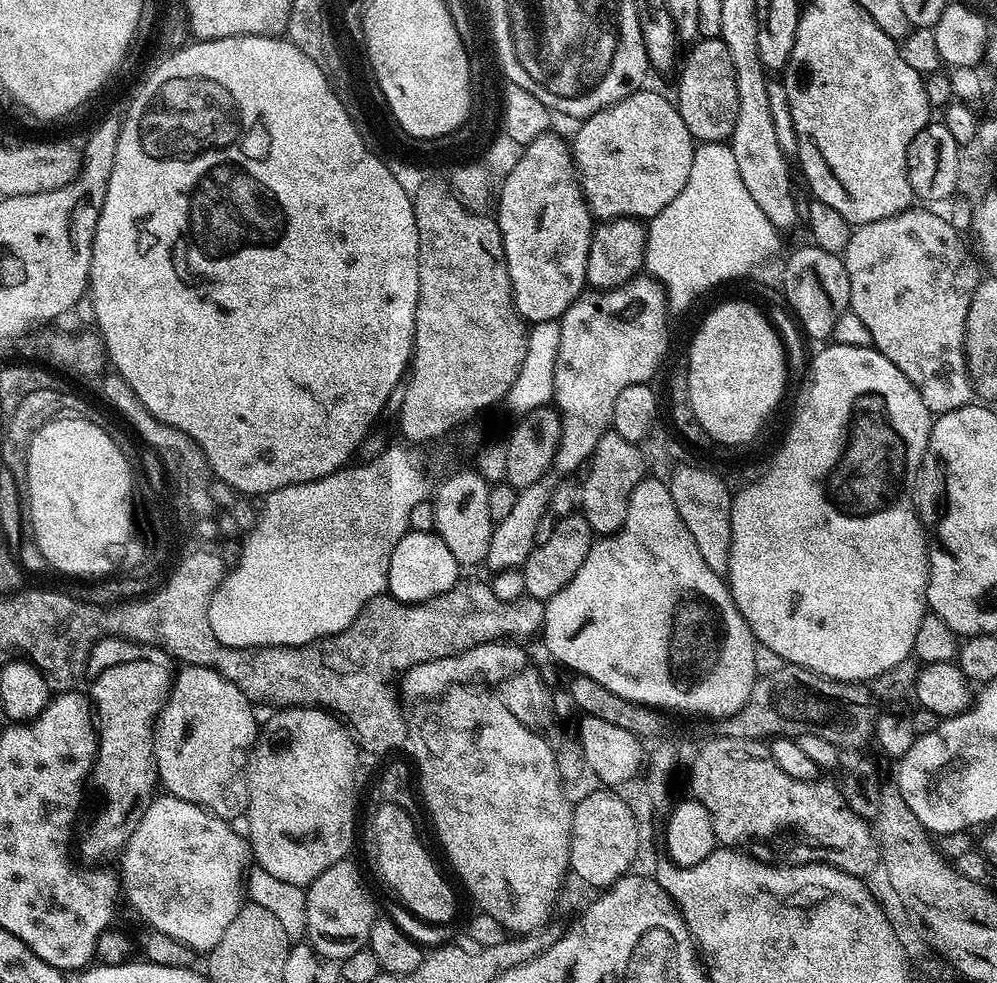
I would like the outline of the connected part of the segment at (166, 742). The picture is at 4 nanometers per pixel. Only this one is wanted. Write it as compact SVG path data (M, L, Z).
M183 665L175 673L168 701L156 718L156 775L163 791L236 822L248 811L246 769L257 735L254 705L234 682L206 666Z

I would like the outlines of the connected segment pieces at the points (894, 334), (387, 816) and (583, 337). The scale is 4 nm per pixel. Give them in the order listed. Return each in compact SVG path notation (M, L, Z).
M913 206L890 218L853 227L850 242L842 254L850 278L850 310L870 330L872 347L890 358L910 378L922 402L934 414L958 410L974 400L968 363L964 360L964 323L978 275L964 239L950 222L941 218L939 211Z
M380 802L376 813L372 816L372 836L376 839L376 864L380 867L380 876L396 891L395 899L404 907L408 908L414 915L419 916L426 923L451 925L456 916L456 908L448 899L452 896L452 888L444 881L438 865L432 861L426 845L420 841L416 833L416 824L413 813L402 810L402 806Z
M644 274L616 288L585 291L564 311L558 321L560 337L552 386L552 400L560 418L560 441L552 462L553 473L560 476L579 473L591 460L598 438L612 428L614 402L618 402L618 394L622 394L626 386L646 384L653 379L651 376L659 370L668 352L668 311L670 305L663 287Z

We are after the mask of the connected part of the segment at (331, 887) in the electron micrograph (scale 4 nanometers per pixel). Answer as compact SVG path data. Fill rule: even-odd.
M352 858L334 862L306 888L306 940L321 957L333 962L350 958L354 950L367 948L370 926L378 918L376 904L364 885L364 876Z

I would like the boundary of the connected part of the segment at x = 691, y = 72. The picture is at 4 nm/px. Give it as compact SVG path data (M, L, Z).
M718 38L697 39L689 48L692 49L685 60L683 57L682 67L679 69L680 85L676 88L674 100L693 141L719 144L731 137L734 122L738 118L738 82L734 74L734 62L730 62L730 50L726 50L726 42Z

